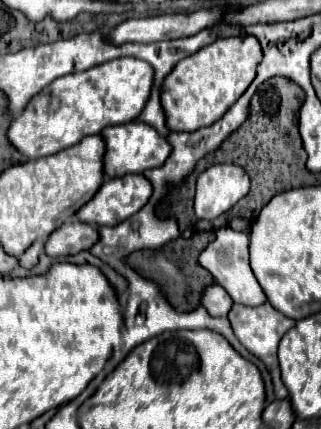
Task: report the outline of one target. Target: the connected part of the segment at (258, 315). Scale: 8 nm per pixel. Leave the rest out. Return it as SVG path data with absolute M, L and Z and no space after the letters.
M264 303L260 307L244 307L244 305L234 305L230 315L228 315L230 323L232 323L232 329L236 331L236 337L240 339L240 343L252 353L256 355L258 359L262 359L272 375L272 381L274 381L274 393L278 399L286 399L288 397L288 391L282 383L282 377L280 377L280 365L278 365L278 343L282 339L282 335L294 327L294 319L286 317L284 313L280 313L278 309L270 307L270 303Z

